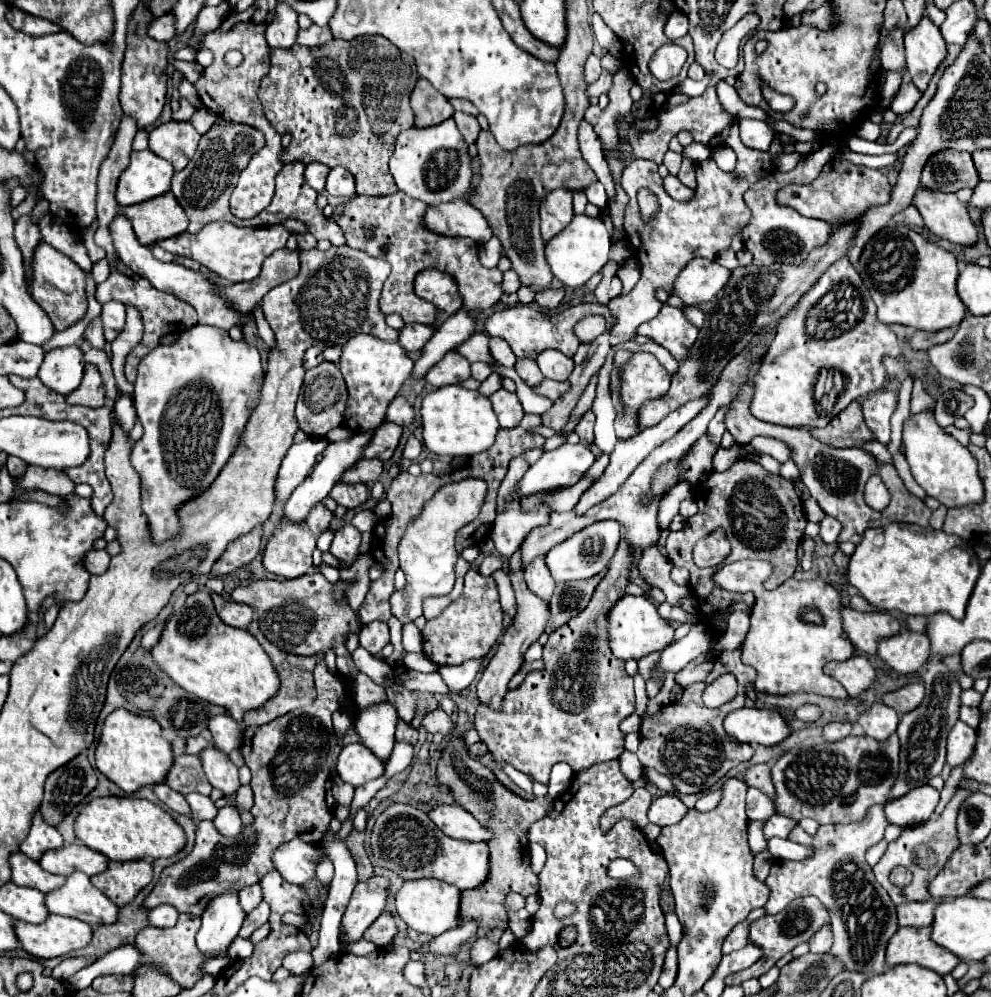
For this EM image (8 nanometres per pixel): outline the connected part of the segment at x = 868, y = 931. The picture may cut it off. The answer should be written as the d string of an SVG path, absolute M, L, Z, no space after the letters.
M886 802L872 806L872 810L868 810L860 822L820 826L816 838L808 836L800 826L796 826L788 838L792 842L812 846L816 850L814 856L802 862L774 860L770 876L766 878L766 884L770 886L770 898L764 906L766 914L778 914L798 896L816 896L832 918L834 944L828 954L840 958L840 962L844 962L844 970L854 970L868 976L884 974L888 938L892 938L892 934L898 930L896 908L864 860L866 850L884 838L884 830L888 826L884 806Z

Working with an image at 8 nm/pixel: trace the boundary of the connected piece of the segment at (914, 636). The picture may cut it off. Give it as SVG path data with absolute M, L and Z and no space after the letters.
M902 630L900 634L880 642L878 656L898 674L914 674L930 660L930 642L926 634Z

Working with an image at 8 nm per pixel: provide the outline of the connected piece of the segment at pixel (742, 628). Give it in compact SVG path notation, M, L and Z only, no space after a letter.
M736 610L728 618L728 628L722 636L718 636L712 644L714 652L724 652L724 650L736 650L750 628L750 612L748 610Z

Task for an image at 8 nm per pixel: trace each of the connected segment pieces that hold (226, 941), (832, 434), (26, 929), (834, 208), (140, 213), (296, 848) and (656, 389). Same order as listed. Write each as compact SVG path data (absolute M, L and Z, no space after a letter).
M230 890L224 896L214 898L204 914L202 928L196 934L196 944L204 956L220 958L228 956L232 940L238 936L238 930L244 922L244 912L238 904L238 892Z
M858 400L850 402L850 406L844 408L828 426L812 428L810 432L814 438L834 448L852 448L874 440L874 434L868 432L868 426L862 420Z
M50 914L44 924L16 922L20 946L34 958L58 958L72 950L80 950L92 940L92 926L68 916Z
M840 156L832 158L808 186L786 186L778 192L778 202L792 206L806 218L818 218L828 224L840 222L858 222L872 206L882 206L890 202L892 186L888 178L880 170L870 170L864 166L856 166Z
M172 192L136 206L120 208L120 212L130 220L136 238L144 246L154 246L160 240L178 236L186 232L188 226L188 218Z
M290 840L272 854L274 868L292 884L304 884L316 876L316 858L318 846L306 844L302 840Z
M646 352L634 354L632 358L628 358L626 366L620 368L620 400L624 402L624 414L616 416L614 420L614 428L616 428L616 438L618 440L628 440L632 436L636 436L636 410L640 410L640 406L644 406L644 402L648 402L648 398L660 398L664 396L664 392L668 392L670 386L670 374L662 368L662 364Z

